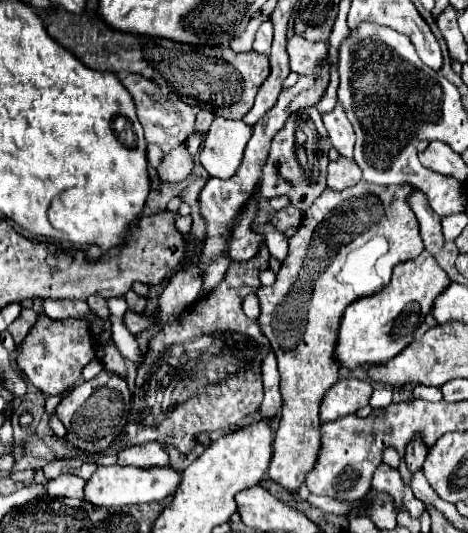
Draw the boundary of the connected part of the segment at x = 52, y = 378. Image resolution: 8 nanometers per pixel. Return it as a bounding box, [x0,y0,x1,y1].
[16,313,96,395]

